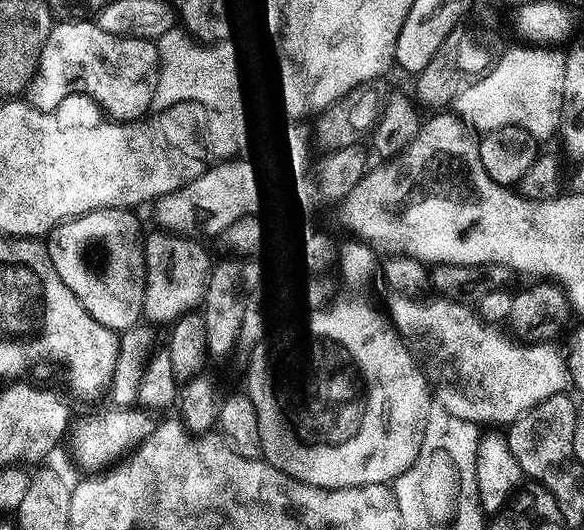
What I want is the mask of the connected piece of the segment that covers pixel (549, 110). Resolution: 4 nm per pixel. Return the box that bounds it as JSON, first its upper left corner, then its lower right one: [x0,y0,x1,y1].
[454,44,566,142]

